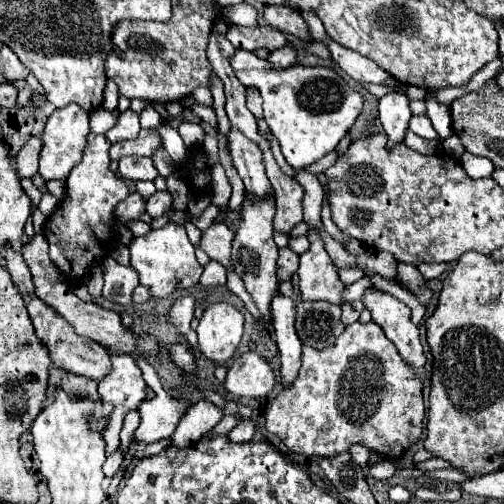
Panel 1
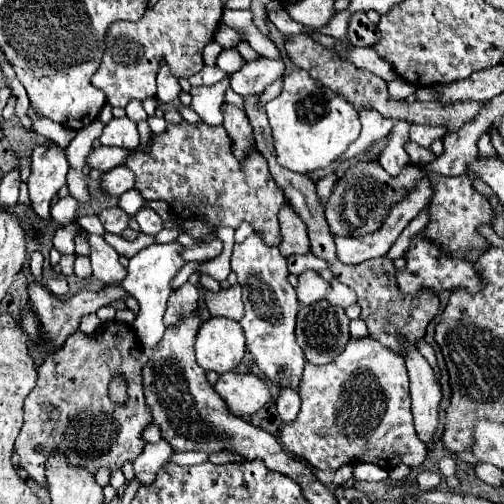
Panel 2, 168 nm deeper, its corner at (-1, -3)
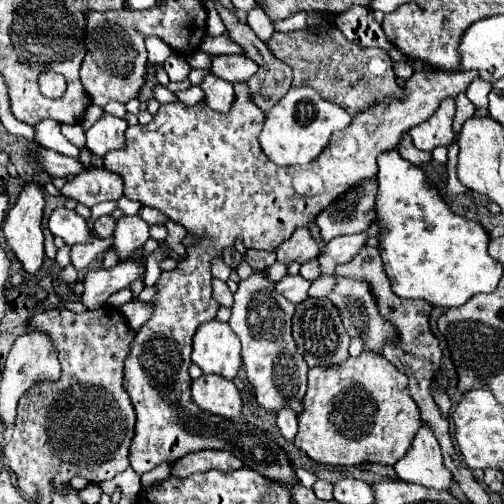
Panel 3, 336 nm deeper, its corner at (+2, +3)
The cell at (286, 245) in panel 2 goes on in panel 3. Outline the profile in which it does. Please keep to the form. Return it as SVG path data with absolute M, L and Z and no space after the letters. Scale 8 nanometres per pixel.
M299 228L293 232L293 236L287 242L283 242L277 248L275 254L277 254L277 260L285 266L291 262L305 264L319 256L319 246L307 228Z

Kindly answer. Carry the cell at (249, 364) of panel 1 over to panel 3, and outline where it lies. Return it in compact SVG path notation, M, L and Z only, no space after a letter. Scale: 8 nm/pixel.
M201 374L197 380L193 380L191 398L201 410L227 420L237 420L243 406L237 386L231 380L215 374Z

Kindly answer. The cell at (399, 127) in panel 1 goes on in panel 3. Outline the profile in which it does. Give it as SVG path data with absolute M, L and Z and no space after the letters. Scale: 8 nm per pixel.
M397 150L385 152L379 158L379 174L377 174L377 200L375 200L375 220L381 226L379 230L379 254L383 260L383 268L387 278L391 280L391 290L399 298L407 300L425 300L431 306L439 308L457 308L465 304L471 296L479 292L493 292L501 280L503 268L501 264L489 256L489 234L487 230L465 216L453 214L451 206L443 200L443 196L427 182L427 174L403 160Z

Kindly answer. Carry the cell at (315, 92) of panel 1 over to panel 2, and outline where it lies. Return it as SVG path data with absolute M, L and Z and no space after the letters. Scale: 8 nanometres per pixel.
M294 70L282 78L282 92L278 98L268 102L266 114L274 134L278 164L292 172L304 174L330 166L360 134L356 108L340 94L332 94L326 86L314 82L304 70Z

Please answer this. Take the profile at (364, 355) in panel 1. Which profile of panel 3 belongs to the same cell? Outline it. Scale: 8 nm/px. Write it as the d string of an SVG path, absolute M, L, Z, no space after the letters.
M363 352L359 358L347 358L343 364L323 370L309 370L309 388L303 398L303 412L299 414L299 432L295 446L303 448L309 458L329 466L355 466L359 462L377 462L395 466L407 450L421 424L419 410L409 396L407 376L403 376L383 356Z

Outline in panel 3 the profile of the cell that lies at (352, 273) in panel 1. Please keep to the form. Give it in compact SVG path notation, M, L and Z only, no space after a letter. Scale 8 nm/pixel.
M317 258L301 265L299 274L305 279L313 281L321 274Z

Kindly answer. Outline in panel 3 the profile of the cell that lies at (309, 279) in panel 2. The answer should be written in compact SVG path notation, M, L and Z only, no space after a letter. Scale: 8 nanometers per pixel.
M295 274L295 276L283 276L277 284L275 284L275 292L279 292L281 296L285 296L287 300L291 300L293 304L299 304L301 300L307 298L307 290L309 290L311 282L305 280L303 276Z

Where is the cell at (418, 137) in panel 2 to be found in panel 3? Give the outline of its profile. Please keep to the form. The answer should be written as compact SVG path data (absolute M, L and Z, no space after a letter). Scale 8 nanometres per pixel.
M445 98L429 120L425 120L409 130L413 144L419 150L427 150L427 152L433 152L437 146L449 148L451 142L455 140L453 116L455 116L455 102L453 102L453 98Z

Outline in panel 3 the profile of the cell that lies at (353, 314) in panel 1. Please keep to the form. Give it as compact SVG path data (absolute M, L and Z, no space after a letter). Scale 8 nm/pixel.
M335 276L335 280L337 280L335 288L327 294L327 298L339 308L345 332L351 338L361 338L363 344L365 344L365 350L367 352L375 352L375 354L381 354L383 344L397 342L397 328L389 320L385 320L381 316L377 300L375 300L375 296L371 292L371 286L367 286L363 280L355 280L355 278Z

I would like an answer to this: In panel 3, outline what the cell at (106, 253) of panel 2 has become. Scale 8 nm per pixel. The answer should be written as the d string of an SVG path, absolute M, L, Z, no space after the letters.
M65 206L55 208L51 212L51 216L49 216L49 230L55 236L61 236L65 243L70 246L85 243L91 238L85 218L79 216L75 210L69 210Z

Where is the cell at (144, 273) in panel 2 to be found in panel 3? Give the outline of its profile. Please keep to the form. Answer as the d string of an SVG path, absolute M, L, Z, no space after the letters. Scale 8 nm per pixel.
M127 260L113 268L91 270L83 278L81 302L87 310L101 308L111 294L115 294L121 288L131 286L135 278L143 278L143 276L145 276L145 268L133 260Z

